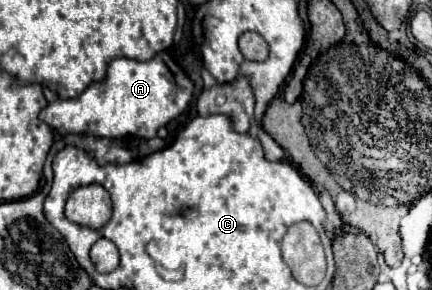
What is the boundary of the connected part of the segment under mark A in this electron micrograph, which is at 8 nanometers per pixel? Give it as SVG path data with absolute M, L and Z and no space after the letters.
M161 55L149 61L117 57L109 63L103 81L89 85L75 99L57 99L41 111L41 121L61 133L89 133L95 137L123 139L127 135L153 139L157 129L181 115L193 97L193 81L185 77L181 87L175 83L171 67Z

